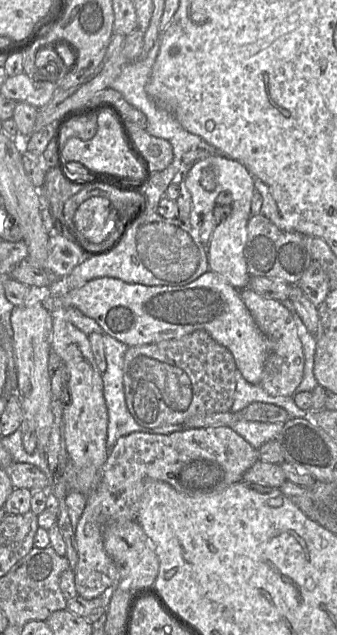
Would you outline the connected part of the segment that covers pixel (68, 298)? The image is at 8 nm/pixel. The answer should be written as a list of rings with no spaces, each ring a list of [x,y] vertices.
[[[208,270],[204,274],[202,274],[200,277],[198,277],[196,280],[185,284],[185,285],[175,285],[175,286],[168,286],[168,285],[158,285],[158,286],[146,286],[143,284],[136,284],[136,283],[126,283],[120,279],[112,278],[112,277],[99,277],[94,278],[90,281],[88,281],[86,284],[84,284],[80,288],[70,289],[65,294],[50,294],[48,297],[48,305],[49,310],[51,313],[51,306],[54,307],[63,307],[63,308],[69,308],[69,307],[75,307],[78,310],[80,310],[84,315],[94,319],[102,328],[102,330],[109,334],[110,336],[116,338],[120,342],[123,342],[124,344],[128,346],[138,346],[138,345],[144,345],[144,344],[150,344],[150,343],[156,343],[163,340],[169,340],[169,339],[175,339],[180,338],[186,334],[189,334],[195,330],[204,330],[206,331],[217,343],[227,348],[230,353],[233,355],[233,358],[235,360],[235,364],[237,366],[237,369],[241,372],[242,376],[246,381],[248,381],[251,384],[259,385],[263,369],[264,369],[264,363],[267,358],[267,355],[269,354],[269,351],[271,349],[271,343],[270,340],[261,332],[261,330],[258,328],[257,324],[255,323],[252,315],[250,314],[249,310],[245,306],[244,302],[242,301],[240,297],[240,291],[236,288],[234,288],[231,284],[228,283],[228,281],[222,277],[221,275],[217,274],[216,272]]]

